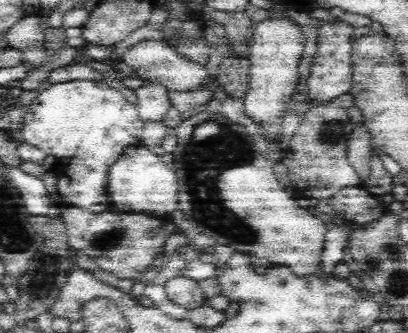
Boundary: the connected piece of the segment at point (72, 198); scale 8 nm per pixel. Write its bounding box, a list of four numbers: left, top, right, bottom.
[22,79,144,211]

